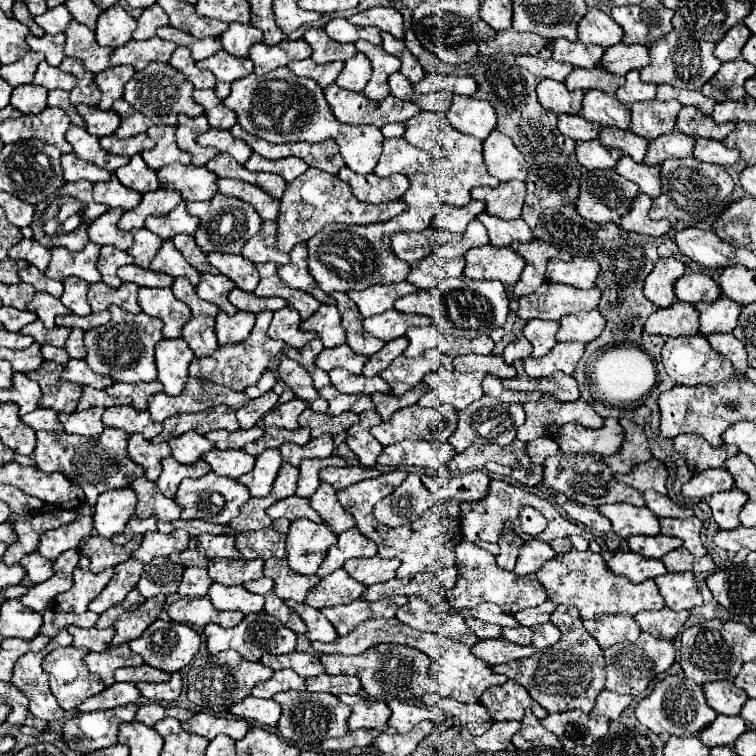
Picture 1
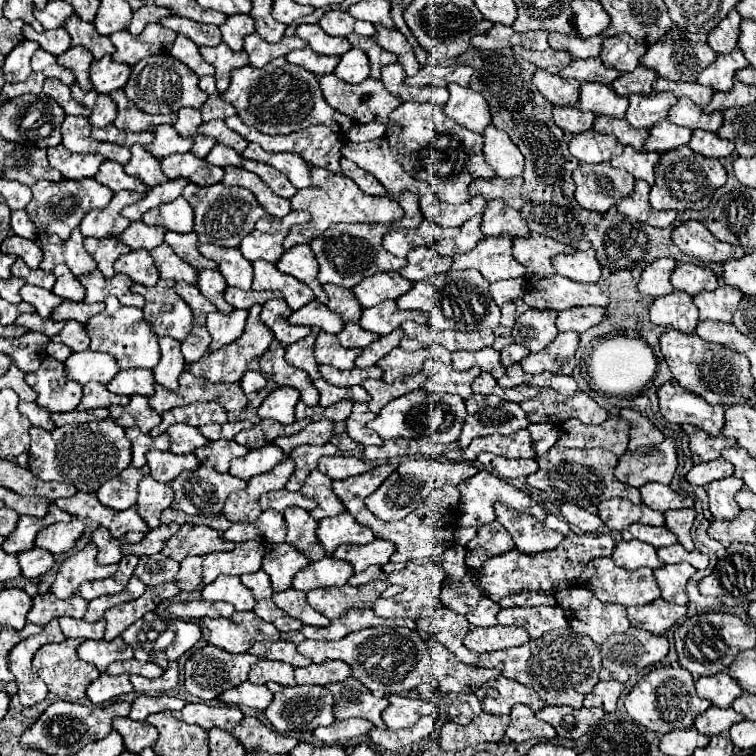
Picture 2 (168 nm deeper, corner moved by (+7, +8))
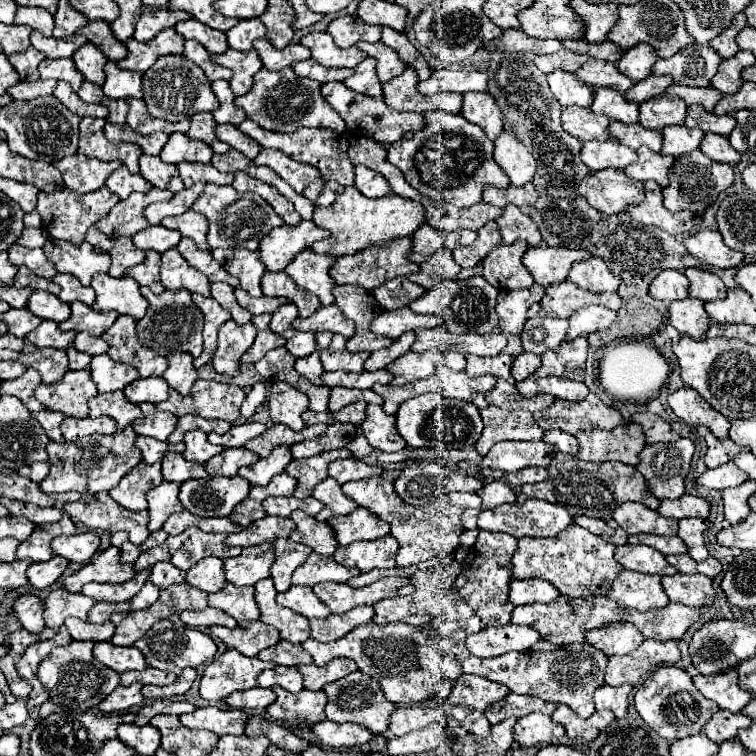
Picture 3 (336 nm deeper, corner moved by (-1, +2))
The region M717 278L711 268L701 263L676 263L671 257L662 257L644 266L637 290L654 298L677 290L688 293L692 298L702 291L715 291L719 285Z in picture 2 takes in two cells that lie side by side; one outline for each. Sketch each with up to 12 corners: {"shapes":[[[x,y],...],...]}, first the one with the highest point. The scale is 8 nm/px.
{"shapes":[[[671,257],[644,266],[637,290],[660,297],[674,292],[670,275],[676,267]],[[676,263],[670,275],[674,290],[691,298],[715,291],[717,275],[701,263]]]}

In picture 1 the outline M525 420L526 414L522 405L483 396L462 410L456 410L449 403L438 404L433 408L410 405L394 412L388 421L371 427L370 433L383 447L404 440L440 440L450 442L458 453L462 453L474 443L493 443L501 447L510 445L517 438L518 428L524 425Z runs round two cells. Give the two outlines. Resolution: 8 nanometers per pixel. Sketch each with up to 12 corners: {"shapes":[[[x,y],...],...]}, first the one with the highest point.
{"shapes":[[[483,396],[457,410],[449,437],[458,452],[474,443],[506,447],[526,414],[520,404]],[[414,404],[371,427],[383,447],[449,442],[457,410]]]}

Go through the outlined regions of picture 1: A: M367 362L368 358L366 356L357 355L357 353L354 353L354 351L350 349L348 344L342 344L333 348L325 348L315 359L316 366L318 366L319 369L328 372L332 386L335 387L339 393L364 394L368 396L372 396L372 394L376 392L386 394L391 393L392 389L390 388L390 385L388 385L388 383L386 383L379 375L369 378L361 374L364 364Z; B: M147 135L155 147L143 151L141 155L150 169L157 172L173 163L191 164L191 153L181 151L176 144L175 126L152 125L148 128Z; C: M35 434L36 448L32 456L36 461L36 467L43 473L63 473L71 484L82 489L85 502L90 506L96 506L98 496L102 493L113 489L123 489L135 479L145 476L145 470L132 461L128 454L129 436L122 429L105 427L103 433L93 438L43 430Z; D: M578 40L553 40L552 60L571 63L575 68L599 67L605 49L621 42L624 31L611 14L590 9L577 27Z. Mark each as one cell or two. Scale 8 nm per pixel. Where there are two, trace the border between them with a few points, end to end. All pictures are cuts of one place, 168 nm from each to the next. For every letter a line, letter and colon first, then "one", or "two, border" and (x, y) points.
A: two, border (328, 372), (332, 368), (340, 367), (354, 374), (360, 374)
B: one
C: one
D: two, border (578, 40), (586, 44), (598, 44), (604, 50)

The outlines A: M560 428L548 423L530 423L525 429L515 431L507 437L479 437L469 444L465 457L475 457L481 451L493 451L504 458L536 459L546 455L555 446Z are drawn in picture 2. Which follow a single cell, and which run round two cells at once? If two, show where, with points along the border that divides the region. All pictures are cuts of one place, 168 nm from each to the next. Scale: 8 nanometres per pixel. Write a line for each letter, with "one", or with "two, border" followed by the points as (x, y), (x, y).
A: two, border (526, 428), (531, 443), (536, 457)

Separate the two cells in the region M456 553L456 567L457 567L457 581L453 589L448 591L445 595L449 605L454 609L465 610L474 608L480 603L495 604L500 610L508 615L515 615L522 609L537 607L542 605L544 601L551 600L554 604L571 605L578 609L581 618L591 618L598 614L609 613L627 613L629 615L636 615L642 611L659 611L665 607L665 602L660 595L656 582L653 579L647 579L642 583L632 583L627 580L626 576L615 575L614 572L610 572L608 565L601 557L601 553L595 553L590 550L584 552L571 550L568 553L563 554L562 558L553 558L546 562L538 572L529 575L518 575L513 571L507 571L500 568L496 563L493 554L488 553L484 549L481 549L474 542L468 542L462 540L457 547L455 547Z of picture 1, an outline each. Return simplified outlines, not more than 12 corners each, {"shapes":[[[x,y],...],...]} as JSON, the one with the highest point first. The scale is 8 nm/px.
{"shapes":[[[474,542],[455,547],[454,609],[514,616],[547,600],[536,573],[500,568]],[[571,550],[536,572],[554,604],[581,618],[659,611],[656,582],[610,572]]]}

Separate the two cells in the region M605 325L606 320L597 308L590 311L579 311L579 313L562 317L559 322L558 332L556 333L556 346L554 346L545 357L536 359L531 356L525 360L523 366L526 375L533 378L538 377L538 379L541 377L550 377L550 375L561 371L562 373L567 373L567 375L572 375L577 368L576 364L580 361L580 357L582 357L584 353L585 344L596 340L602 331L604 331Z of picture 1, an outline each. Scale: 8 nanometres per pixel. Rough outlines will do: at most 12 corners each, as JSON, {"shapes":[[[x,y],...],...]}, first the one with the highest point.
{"shapes":[[[596,308],[562,317],[557,342],[590,343],[606,320]],[[557,342],[545,357],[523,362],[529,377],[572,375],[585,343]]]}

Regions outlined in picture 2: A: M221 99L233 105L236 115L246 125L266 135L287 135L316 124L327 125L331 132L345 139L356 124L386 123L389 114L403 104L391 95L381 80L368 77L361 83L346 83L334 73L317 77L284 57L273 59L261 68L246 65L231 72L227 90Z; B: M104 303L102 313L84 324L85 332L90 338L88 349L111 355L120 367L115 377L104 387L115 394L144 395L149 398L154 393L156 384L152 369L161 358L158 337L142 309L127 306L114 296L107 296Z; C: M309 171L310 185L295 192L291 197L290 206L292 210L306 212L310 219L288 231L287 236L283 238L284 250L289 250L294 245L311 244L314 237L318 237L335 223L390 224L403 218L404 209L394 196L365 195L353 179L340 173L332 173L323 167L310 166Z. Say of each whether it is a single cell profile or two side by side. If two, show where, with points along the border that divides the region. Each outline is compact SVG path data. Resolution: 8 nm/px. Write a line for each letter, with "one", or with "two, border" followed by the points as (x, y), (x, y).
A: two, border (318, 77), (317, 82), (322, 97), (333, 108), (349, 115), (356, 123)
B: two, border (120, 370), (133, 367), (143, 367), (151, 370)
C: one

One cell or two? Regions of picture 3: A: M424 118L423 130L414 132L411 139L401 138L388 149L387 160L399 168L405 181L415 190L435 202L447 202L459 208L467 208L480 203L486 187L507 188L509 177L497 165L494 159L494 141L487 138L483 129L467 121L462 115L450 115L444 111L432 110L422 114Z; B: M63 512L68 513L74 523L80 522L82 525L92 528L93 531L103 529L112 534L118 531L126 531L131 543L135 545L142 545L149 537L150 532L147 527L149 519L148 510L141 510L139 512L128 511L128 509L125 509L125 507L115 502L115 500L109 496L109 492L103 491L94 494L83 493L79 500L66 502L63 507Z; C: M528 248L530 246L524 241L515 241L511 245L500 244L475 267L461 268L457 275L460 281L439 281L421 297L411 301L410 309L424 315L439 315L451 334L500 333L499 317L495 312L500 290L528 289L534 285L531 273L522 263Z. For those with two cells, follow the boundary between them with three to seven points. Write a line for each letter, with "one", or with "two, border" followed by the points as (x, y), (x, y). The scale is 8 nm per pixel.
A: one
B: one
C: two, border (460, 280), (479, 275), (499, 290)

